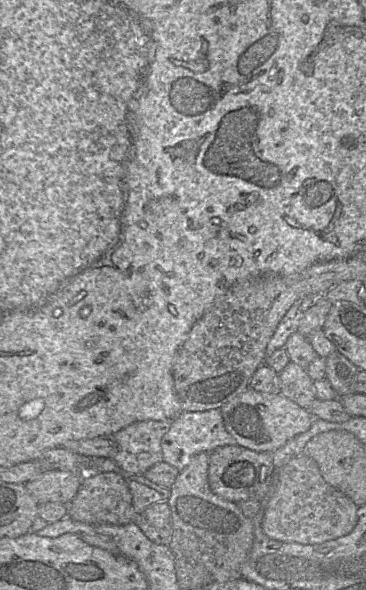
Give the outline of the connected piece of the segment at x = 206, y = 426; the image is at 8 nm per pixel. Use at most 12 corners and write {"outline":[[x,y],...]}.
{"outline":[[219,409],[182,411],[161,440],[181,471],[194,455],[236,443]]}

